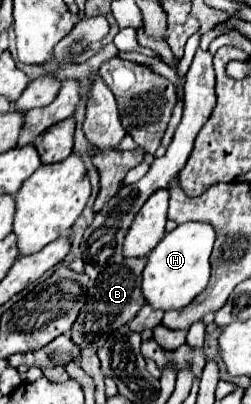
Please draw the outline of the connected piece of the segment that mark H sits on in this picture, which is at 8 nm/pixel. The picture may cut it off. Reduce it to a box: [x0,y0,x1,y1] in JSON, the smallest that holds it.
[141,221,215,311]

